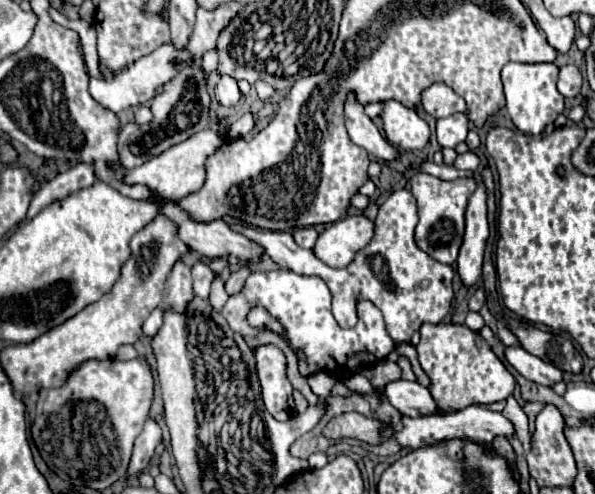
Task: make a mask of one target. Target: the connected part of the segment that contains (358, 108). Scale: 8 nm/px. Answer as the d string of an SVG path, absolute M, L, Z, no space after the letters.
M350 92L346 98L344 118L346 118L346 130L350 134L350 140L360 148L364 148L368 154L380 160L392 160L398 156L398 150L392 144L388 144L386 138L380 136L374 122L366 116L364 106L358 104L354 92Z

